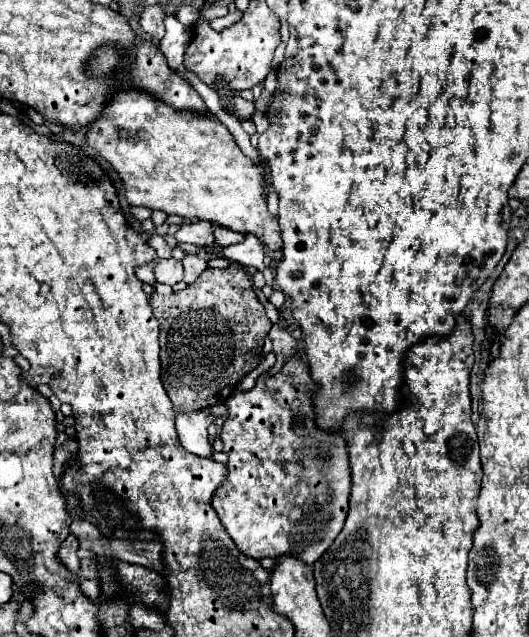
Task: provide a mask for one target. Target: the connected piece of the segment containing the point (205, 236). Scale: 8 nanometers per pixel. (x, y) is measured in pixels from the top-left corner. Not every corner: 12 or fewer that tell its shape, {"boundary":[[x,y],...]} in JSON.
{"boundary":[[184,223],[176,231],[180,243],[208,247],[214,243],[212,223]]}

